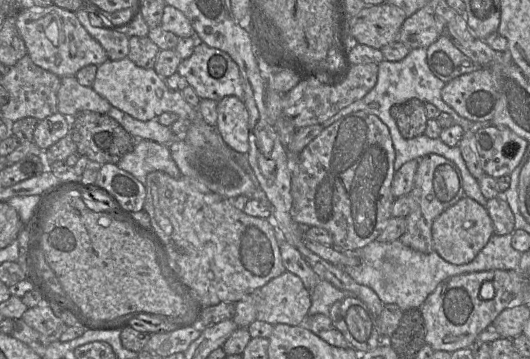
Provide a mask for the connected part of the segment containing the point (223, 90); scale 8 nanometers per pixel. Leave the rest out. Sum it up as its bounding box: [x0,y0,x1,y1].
[177,41,243,102]

